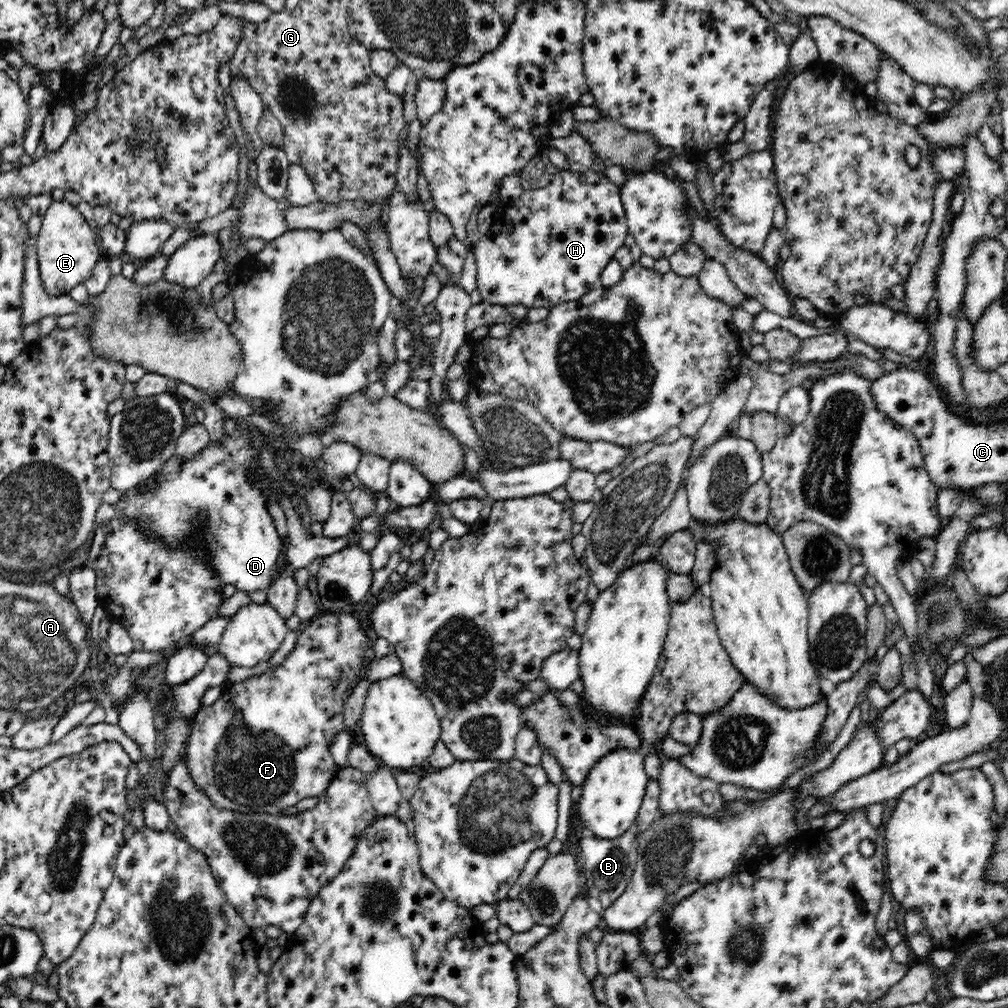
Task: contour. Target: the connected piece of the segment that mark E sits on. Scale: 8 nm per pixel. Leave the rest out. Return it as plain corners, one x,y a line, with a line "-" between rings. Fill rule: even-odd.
64,200
53,201
48,206
48,210
43,214
36,247
42,284
50,298
65,297
68,290
72,290
76,284
88,280
95,264
104,257
96,246
96,238
97,234
90,229
78,207

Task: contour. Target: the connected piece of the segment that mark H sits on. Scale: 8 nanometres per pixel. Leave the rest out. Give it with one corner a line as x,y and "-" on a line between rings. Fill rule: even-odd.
595,168
584,174
563,169
552,176
545,188
524,191
480,238
473,250
477,266
476,288
483,301
505,307
521,304
529,309
551,309
558,304
578,300
599,285
602,270
613,260
615,253
625,247
628,233
625,210
616,184

